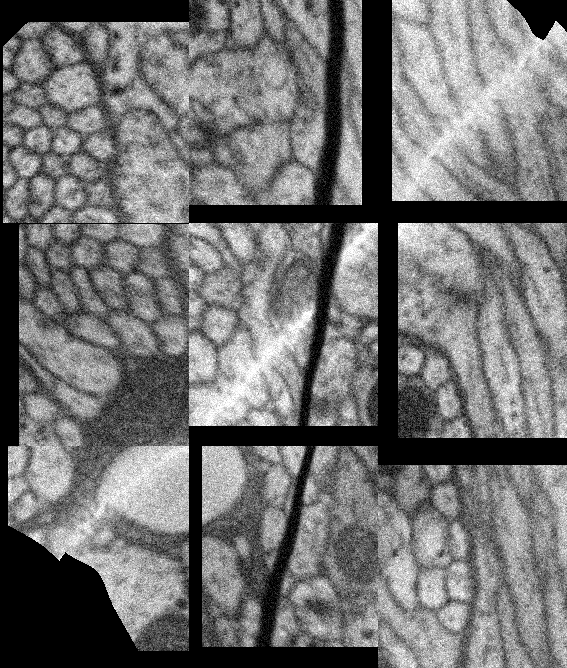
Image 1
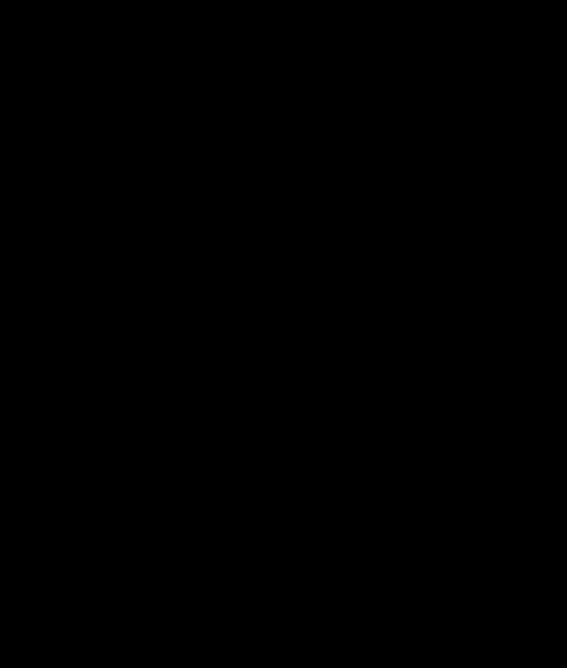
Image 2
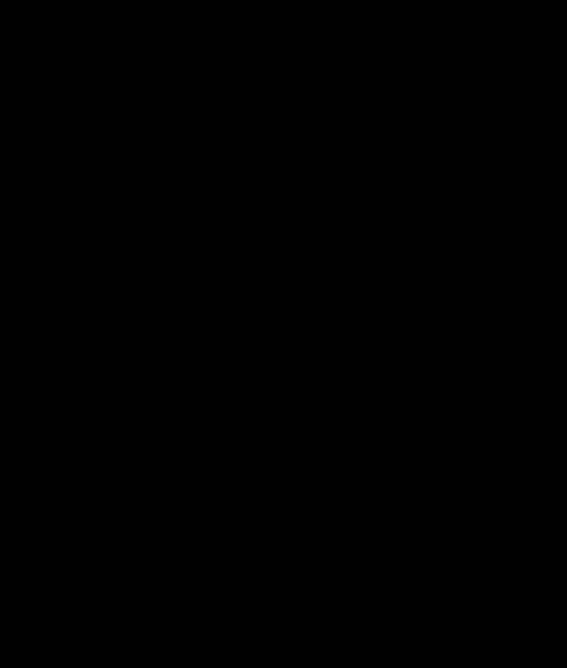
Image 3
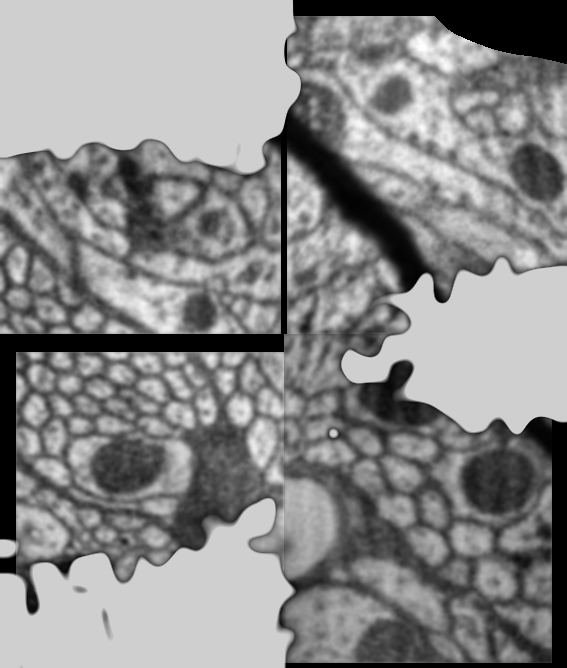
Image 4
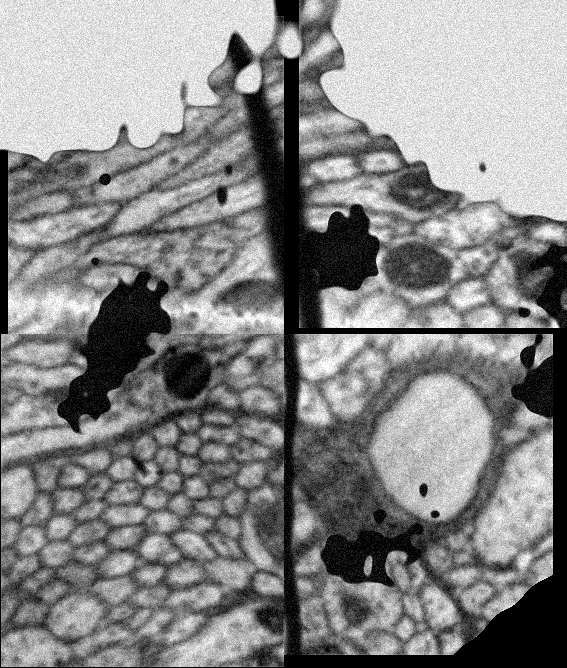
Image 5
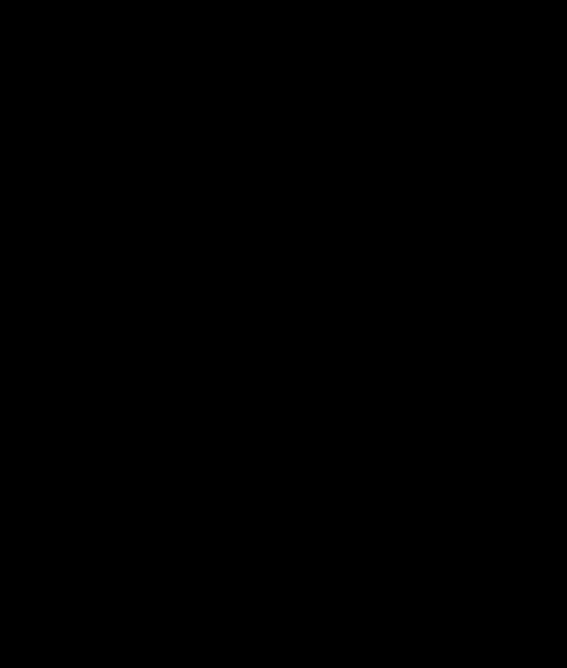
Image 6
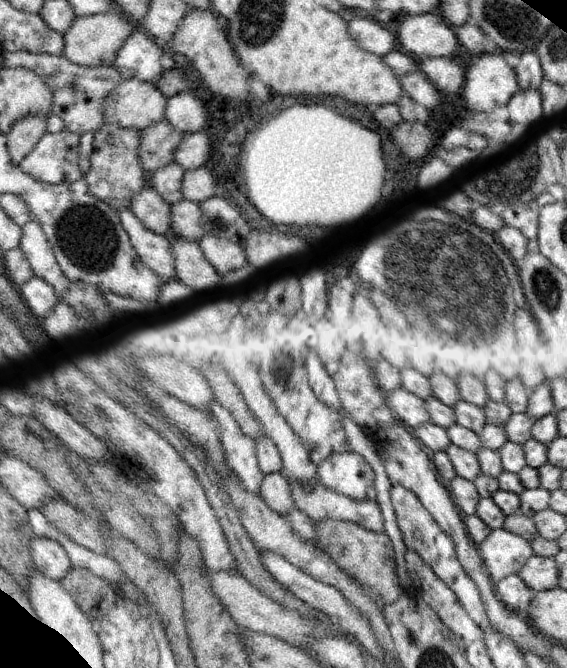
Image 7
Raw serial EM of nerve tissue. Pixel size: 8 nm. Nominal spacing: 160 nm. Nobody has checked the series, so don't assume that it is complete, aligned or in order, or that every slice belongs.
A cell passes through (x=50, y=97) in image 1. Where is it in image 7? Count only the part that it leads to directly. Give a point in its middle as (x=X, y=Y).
(x=505, y=554)

